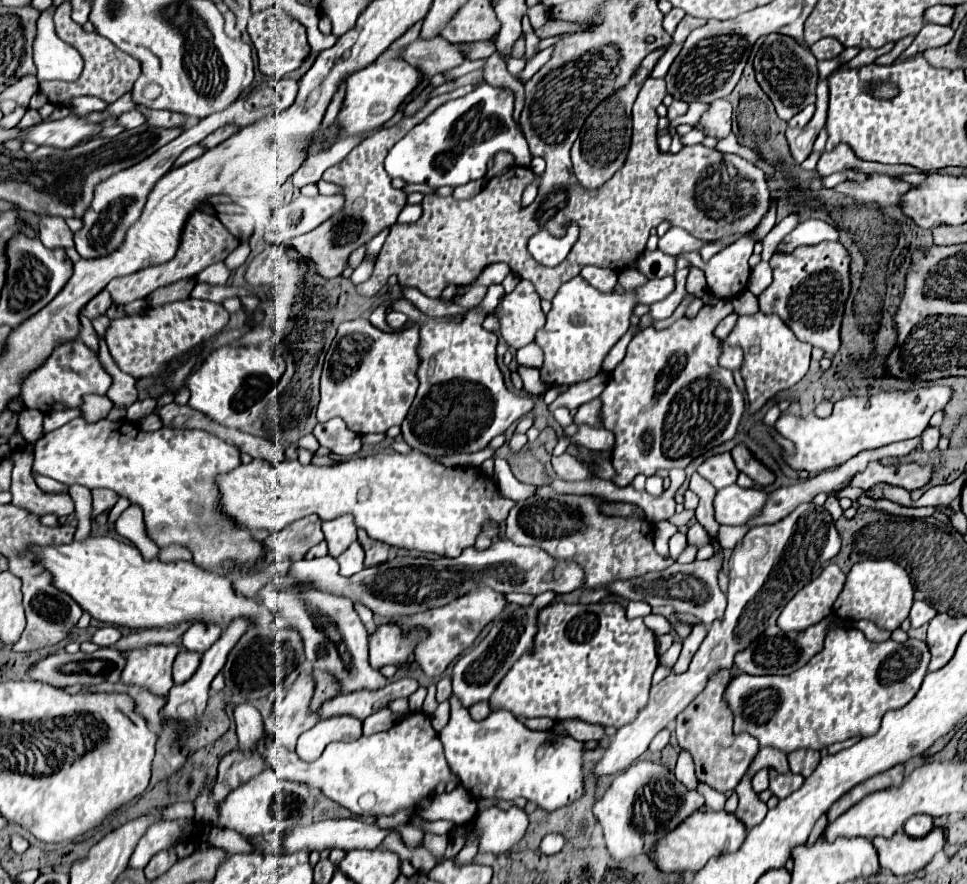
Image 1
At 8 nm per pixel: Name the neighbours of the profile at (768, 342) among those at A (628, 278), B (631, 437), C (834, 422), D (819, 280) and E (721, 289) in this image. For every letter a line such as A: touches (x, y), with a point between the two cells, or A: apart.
A: apart
B: touches (746, 406)
C: apart
D: touches (788, 326)
E: apart

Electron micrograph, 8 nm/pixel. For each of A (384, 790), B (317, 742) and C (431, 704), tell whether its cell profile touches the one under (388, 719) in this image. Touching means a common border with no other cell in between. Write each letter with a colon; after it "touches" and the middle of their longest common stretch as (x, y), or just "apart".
A: touches (383, 730)
B: touches (362, 728)
C: apart

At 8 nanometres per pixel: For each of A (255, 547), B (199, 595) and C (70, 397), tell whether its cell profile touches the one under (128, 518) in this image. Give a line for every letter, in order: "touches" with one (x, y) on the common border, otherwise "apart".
A: touches (144, 526)
B: touches (142, 555)
C: apart

